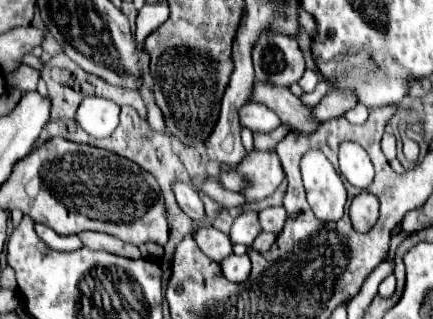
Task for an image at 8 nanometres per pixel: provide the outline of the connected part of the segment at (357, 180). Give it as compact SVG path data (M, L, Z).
M341 146L339 148L339 164L345 180L357 188L367 188L373 182L373 164L367 152L357 146Z

